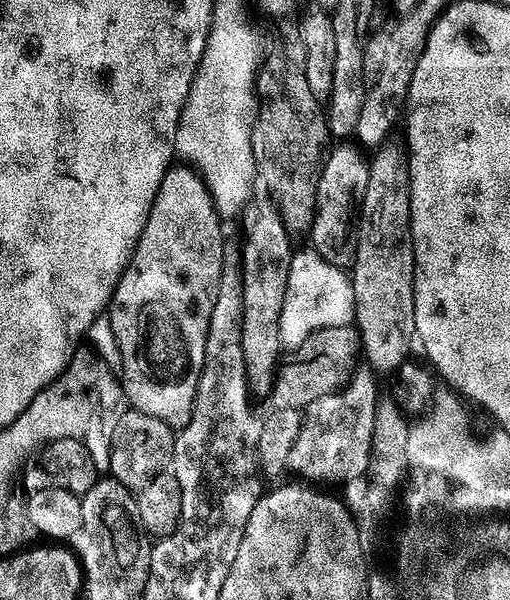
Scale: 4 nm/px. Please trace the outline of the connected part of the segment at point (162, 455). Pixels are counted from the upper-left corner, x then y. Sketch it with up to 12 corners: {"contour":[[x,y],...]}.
{"contour":[[123,410],[109,478],[135,493],[171,466],[175,428]]}

